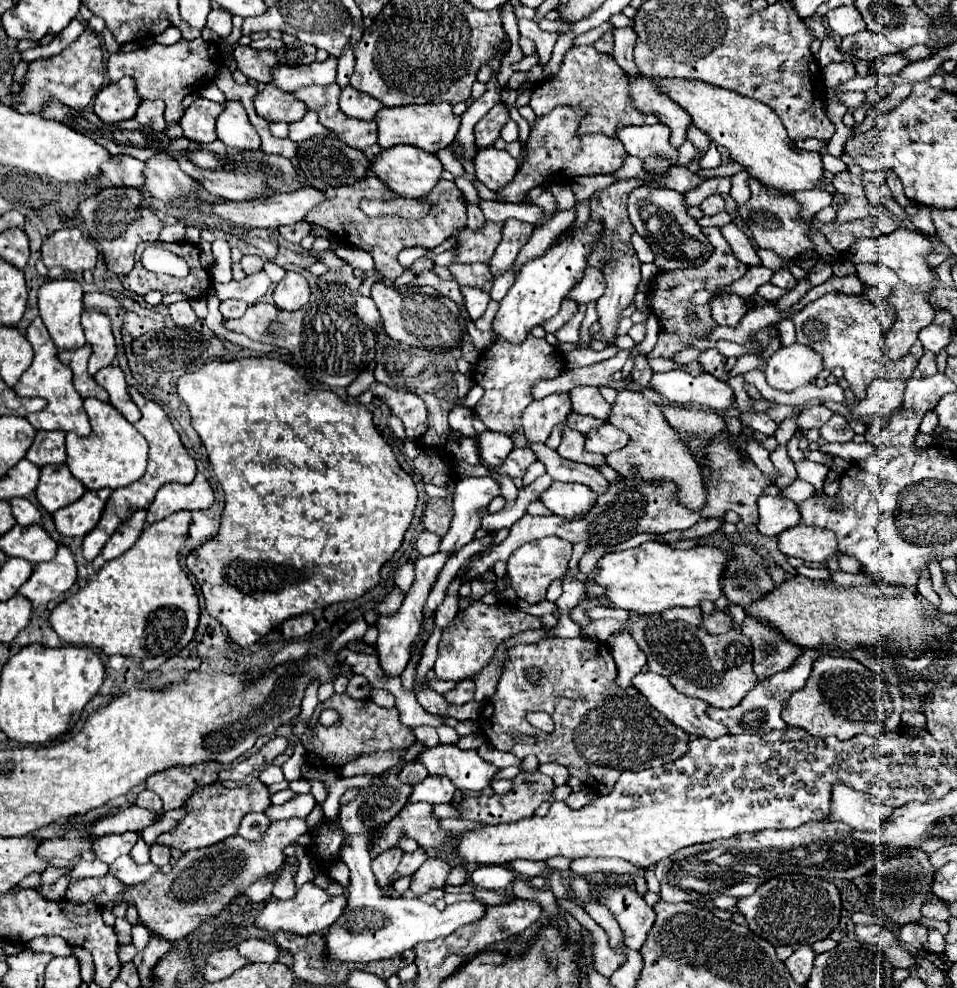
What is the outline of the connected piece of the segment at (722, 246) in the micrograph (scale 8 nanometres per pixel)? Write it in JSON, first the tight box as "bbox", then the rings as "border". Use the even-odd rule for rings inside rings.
{"bbox":[648,226,748,358],"border":[[[710,226],[710,228],[702,228],[704,236],[710,240],[710,244],[714,246],[714,252],[712,256],[700,264],[700,266],[694,266],[694,268],[682,268],[682,270],[660,270],[652,284],[650,284],[650,290],[648,290],[648,296],[650,296],[650,312],[658,316],[658,322],[660,322],[660,336],[658,336],[658,344],[656,348],[648,354],[650,358],[672,358],[674,354],[678,354],[680,350],[688,348],[688,344],[692,340],[708,340],[706,336],[716,328],[714,324],[714,318],[710,318],[710,300],[702,306],[696,306],[692,304],[692,294],[698,292],[698,290],[708,290],[712,296],[720,296],[724,294],[724,288],[732,286],[732,282],[744,278],[744,274],[748,272],[748,266],[742,264],[734,252],[730,252],[730,244],[724,240],[724,236],[718,232],[716,226]],[[688,312],[696,312],[700,314],[700,324],[690,324],[686,320],[686,314]]]}

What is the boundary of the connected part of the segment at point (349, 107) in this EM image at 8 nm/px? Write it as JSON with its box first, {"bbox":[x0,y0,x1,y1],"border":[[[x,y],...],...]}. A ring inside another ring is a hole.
{"bbox":[340,84,384,120],"border":[[[350,84],[342,88],[340,92],[340,110],[350,118],[362,118],[372,120],[378,110],[382,110],[384,104],[378,100],[372,100],[372,96],[366,96],[364,92],[358,92]]]}

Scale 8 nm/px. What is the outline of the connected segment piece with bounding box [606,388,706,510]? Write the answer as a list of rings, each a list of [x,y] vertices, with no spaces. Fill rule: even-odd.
[[[624,388],[618,390],[618,398],[612,406],[610,418],[606,420],[612,426],[624,430],[630,436],[630,442],[606,456],[606,462],[620,472],[622,476],[638,476],[642,480],[674,480],[678,486],[678,500],[692,510],[700,510],[706,500],[706,490],[702,484],[702,474],[696,460],[686,452],[684,442],[674,434],[662,412],[654,402],[644,398],[640,392]]]

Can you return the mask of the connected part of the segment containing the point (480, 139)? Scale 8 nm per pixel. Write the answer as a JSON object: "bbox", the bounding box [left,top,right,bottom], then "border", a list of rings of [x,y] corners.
{"bbox":[474,104,508,148],"border":[[[496,104],[476,126],[474,126],[474,136],[476,136],[476,148],[486,148],[492,146],[494,140],[500,136],[500,128],[506,124],[508,112],[504,104]]]}

